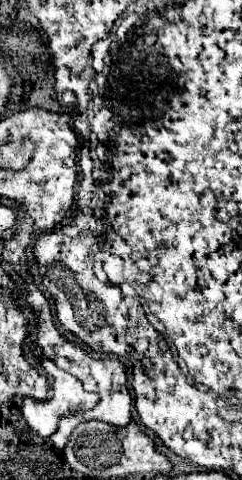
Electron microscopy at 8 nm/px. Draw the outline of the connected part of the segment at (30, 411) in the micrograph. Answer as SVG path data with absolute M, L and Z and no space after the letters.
M44 358L42 360L42 368L44 372L52 378L52 392L50 392L50 398L48 400L24 400L24 406L22 406L22 414L28 422L28 426L40 434L42 438L50 438L54 432L56 432L56 426L60 422L60 418L68 416L68 414L76 414L76 412L84 412L84 410L90 410L92 406L96 406L98 402L98 394L92 394L92 392L86 392L82 386L80 386L80 380L74 378L72 374L68 374L66 370L60 370L52 360Z

